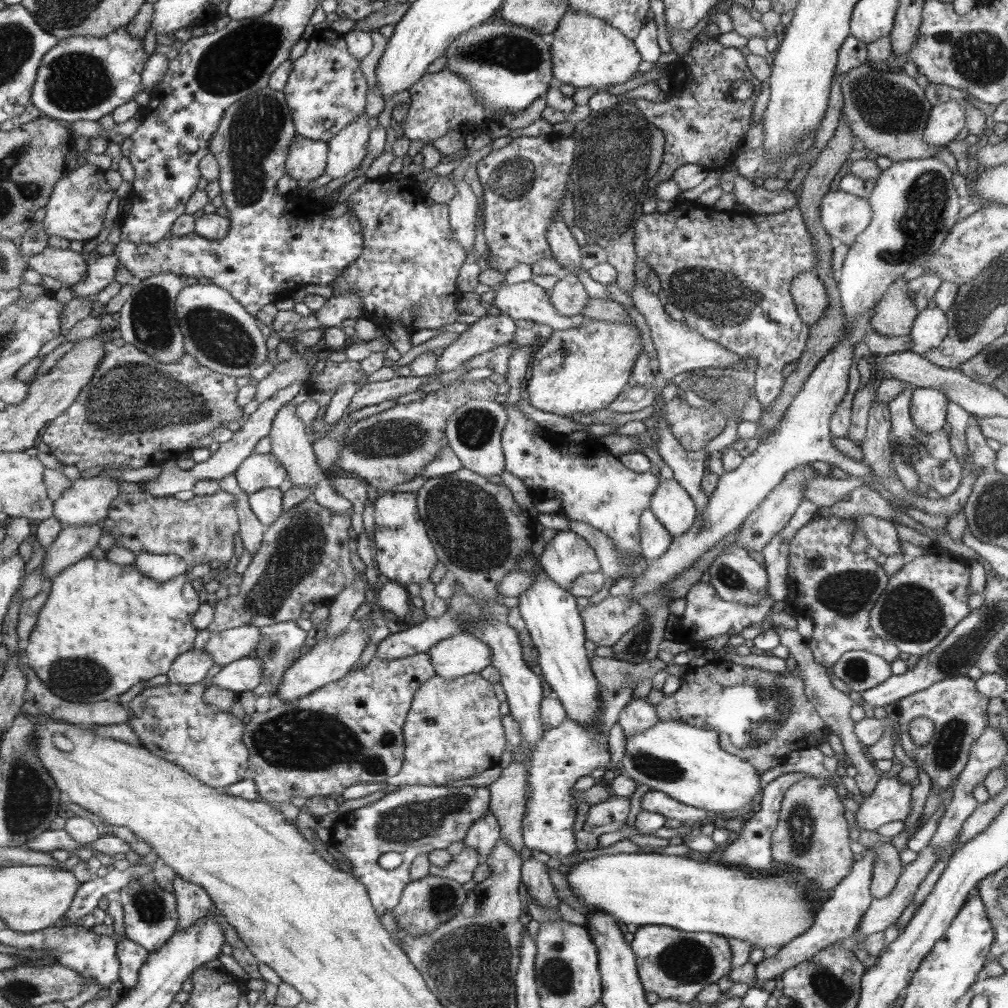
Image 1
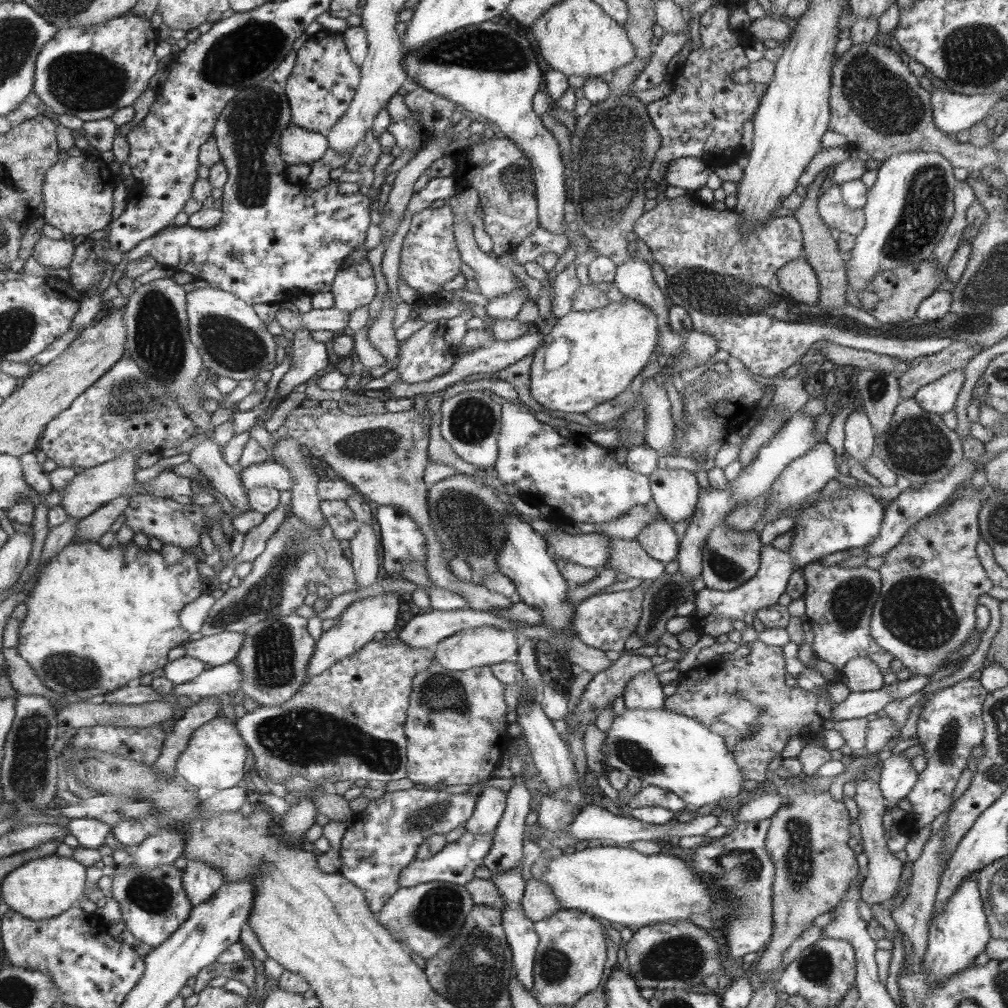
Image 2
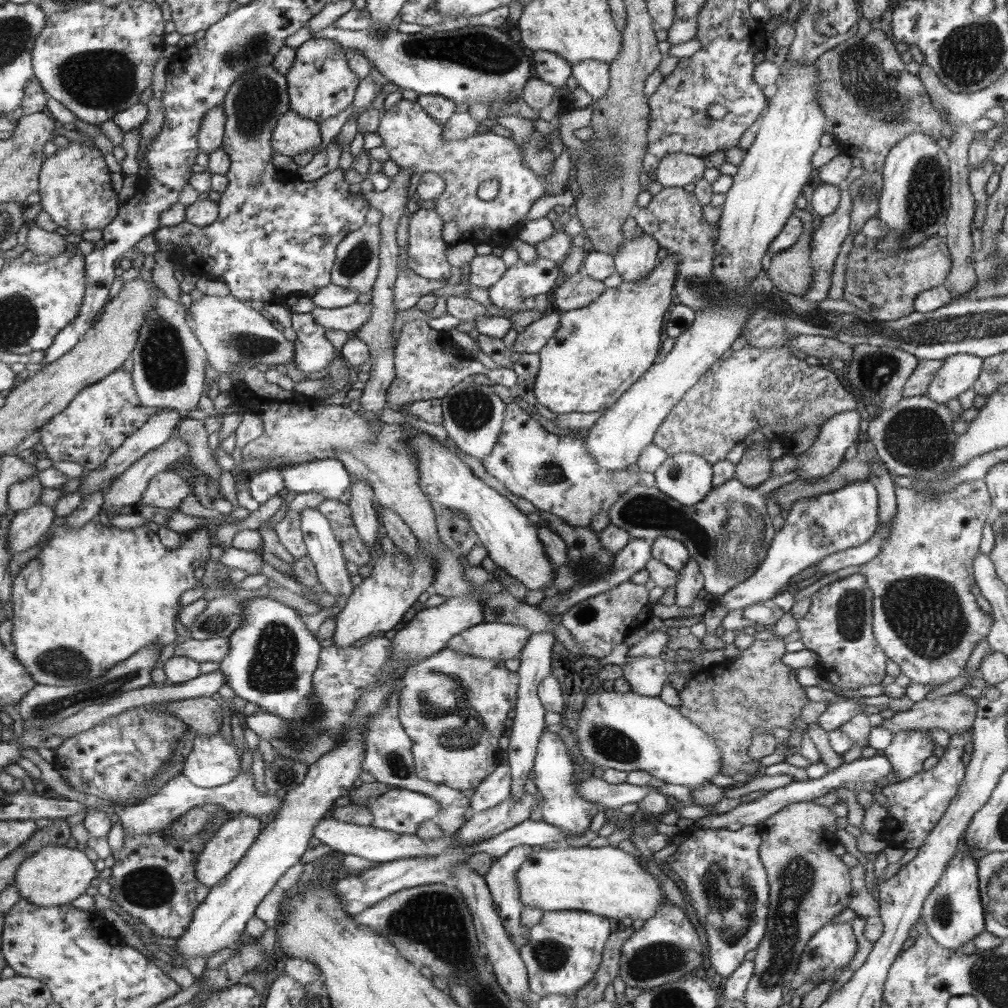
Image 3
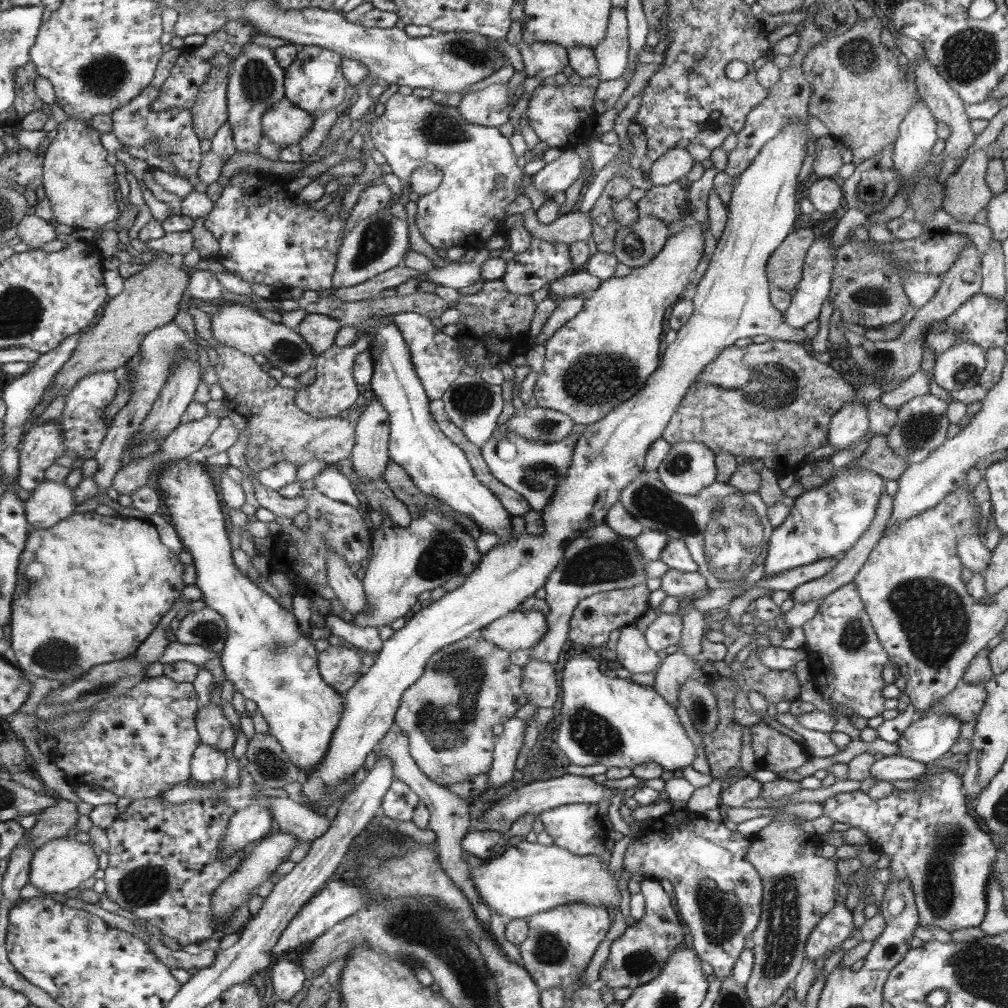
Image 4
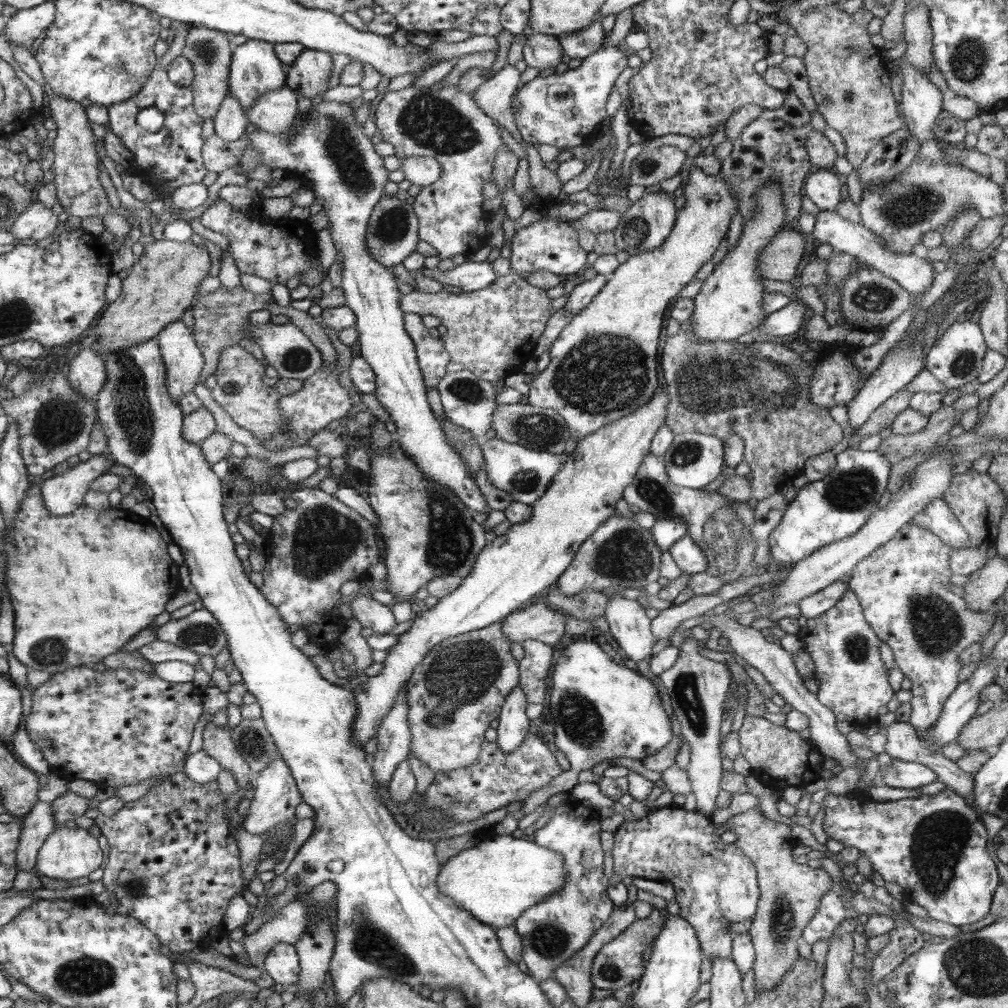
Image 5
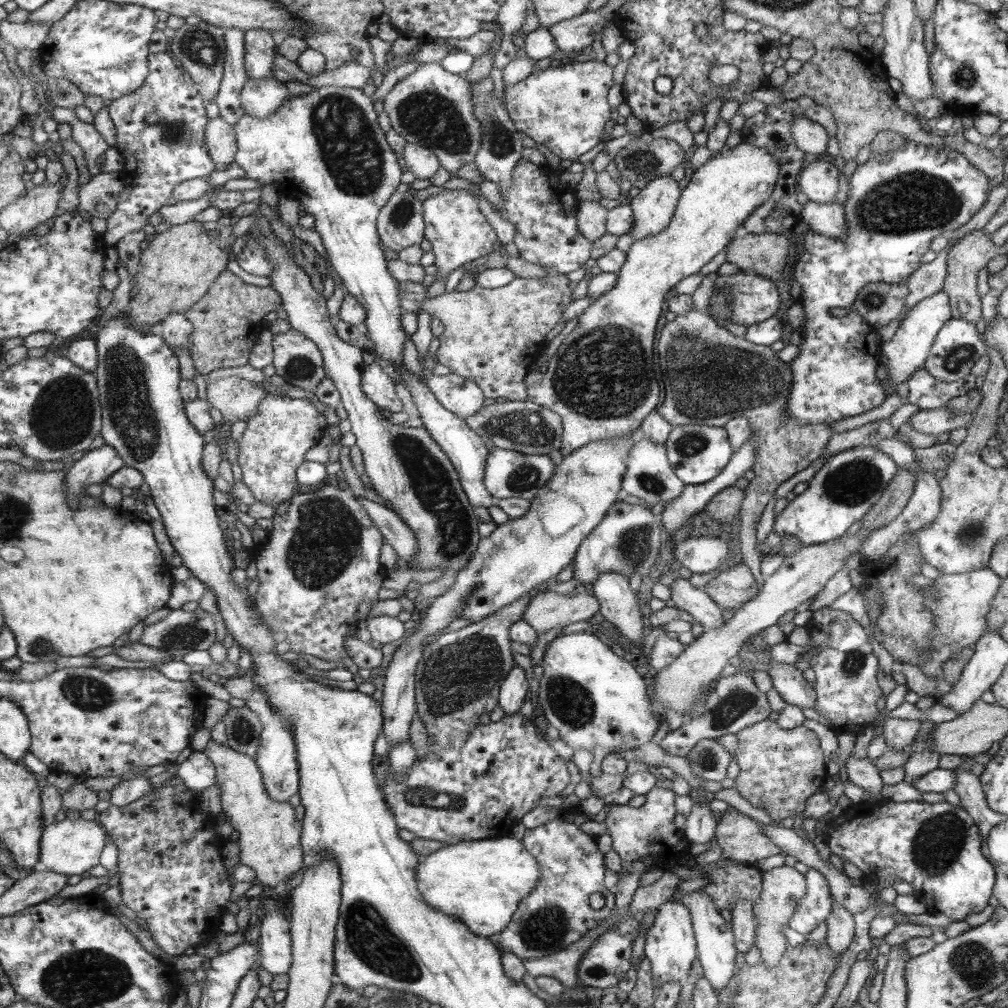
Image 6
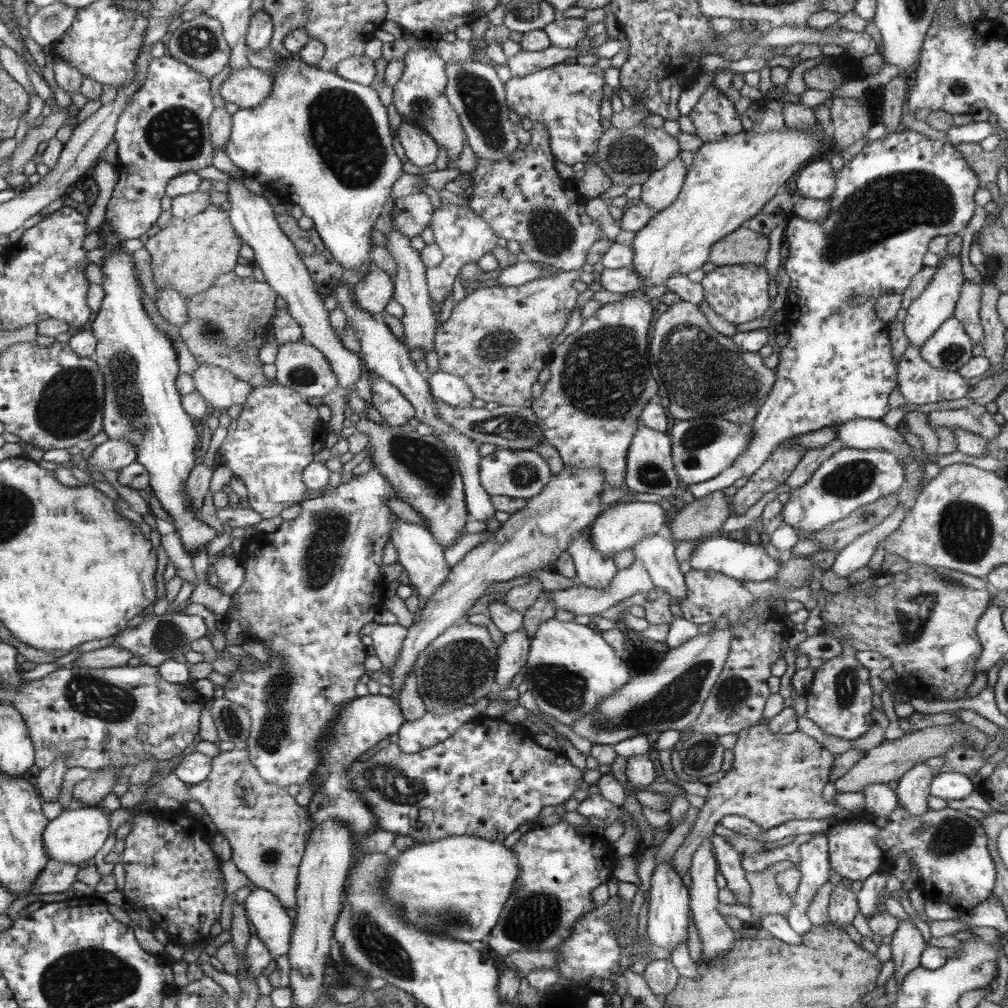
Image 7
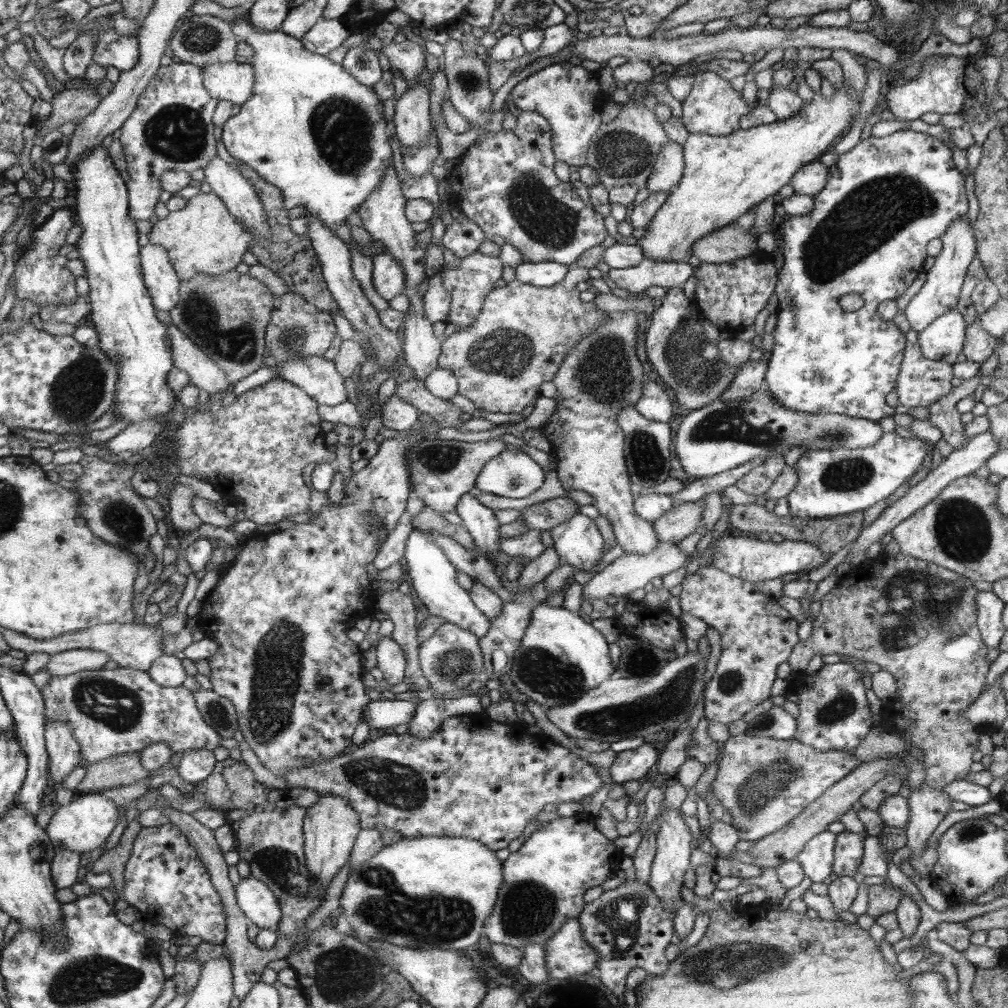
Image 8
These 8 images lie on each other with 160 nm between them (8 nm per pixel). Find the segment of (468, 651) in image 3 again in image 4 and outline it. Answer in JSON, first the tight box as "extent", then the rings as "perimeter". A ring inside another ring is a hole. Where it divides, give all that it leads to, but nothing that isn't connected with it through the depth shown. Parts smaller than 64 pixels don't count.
{"extent":[479,611,547,655],"perimeter":[[[514,611],[508,613],[505,617],[498,618],[492,624],[485,626],[479,634],[482,638],[489,639],[490,642],[496,643],[502,650],[508,650],[510,655],[517,650],[531,649],[547,631],[547,622],[545,614],[539,611]]]}

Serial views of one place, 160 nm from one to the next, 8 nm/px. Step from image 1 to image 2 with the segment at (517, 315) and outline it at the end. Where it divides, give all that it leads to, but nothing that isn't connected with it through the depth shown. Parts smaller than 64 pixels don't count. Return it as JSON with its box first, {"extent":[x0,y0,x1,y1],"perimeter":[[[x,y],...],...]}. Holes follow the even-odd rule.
{"extent":[453,218,523,298],"perimeter":[[[456,218],[453,230],[461,259],[476,273],[475,280],[486,298],[498,298],[523,286],[508,267],[504,267],[498,263],[497,258],[489,256],[478,247],[474,239],[474,229],[468,219]]]}

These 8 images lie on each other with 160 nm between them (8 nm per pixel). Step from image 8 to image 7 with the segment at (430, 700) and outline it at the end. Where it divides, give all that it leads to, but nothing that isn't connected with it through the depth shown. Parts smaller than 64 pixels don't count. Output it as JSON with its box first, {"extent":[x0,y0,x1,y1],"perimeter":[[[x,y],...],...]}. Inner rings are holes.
{"extent":[398,704,478,754],"perimeter":[[[466,704],[446,714],[434,715],[426,710],[420,720],[406,721],[398,733],[398,746],[406,754],[416,754],[450,738],[463,724],[474,720],[478,711]]]}

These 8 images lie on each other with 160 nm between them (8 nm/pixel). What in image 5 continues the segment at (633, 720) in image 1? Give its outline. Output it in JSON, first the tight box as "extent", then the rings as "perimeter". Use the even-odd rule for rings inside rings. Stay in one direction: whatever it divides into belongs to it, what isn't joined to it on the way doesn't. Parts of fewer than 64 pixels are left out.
{"extent":[604,595,653,662],"perimeter":[[[622,595],[608,596],[604,618],[608,621],[610,634],[615,638],[626,656],[634,662],[642,662],[652,656],[653,632],[650,632],[650,618],[646,609]]]}

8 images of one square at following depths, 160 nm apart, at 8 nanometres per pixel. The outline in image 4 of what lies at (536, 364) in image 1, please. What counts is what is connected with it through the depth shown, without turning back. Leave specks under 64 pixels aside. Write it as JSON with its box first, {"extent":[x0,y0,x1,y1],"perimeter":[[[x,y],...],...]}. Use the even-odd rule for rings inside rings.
{"extent":[534,220,705,425],"perimeter":[[[690,220],[685,229],[678,232],[676,235],[672,235],[666,244],[662,247],[662,250],[644,266],[638,268],[632,268],[631,272],[626,277],[612,277],[608,280],[601,281],[601,285],[593,292],[591,292],[584,304],[584,308],[581,313],[578,313],[576,317],[566,322],[564,326],[561,326],[546,342],[545,342],[545,361],[543,364],[543,372],[539,373],[539,377],[534,384],[534,398],[538,402],[538,407],[548,408],[560,413],[570,416],[574,424],[582,425],[595,425],[596,422],[605,418],[606,414],[613,412],[620,405],[624,405],[630,399],[637,396],[638,393],[644,389],[645,382],[649,380],[650,376],[658,370],[658,362],[660,362],[660,340],[662,340],[662,334],[664,334],[664,314],[666,314],[666,308],[672,306],[680,298],[682,290],[686,288],[688,284],[688,276],[690,272],[698,266],[702,254],[704,254],[705,238],[703,238],[702,227],[695,221]]]}

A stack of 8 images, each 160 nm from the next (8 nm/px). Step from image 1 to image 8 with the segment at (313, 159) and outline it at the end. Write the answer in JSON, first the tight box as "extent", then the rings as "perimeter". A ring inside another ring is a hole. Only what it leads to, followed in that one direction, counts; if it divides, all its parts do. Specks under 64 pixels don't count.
{"extent":[202,63,256,105],"perimeter":[[[218,63],[202,69],[205,86],[209,93],[219,101],[244,105],[253,96],[256,88],[256,74],[250,63]]]}

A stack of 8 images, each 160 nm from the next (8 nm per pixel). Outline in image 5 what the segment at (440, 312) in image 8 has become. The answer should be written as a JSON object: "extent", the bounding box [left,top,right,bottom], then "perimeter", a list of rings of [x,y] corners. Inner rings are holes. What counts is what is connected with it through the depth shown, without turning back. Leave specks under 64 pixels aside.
{"extent":[375,82,504,259],"perimeter":[[[436,82],[434,84],[430,84],[428,87],[420,88],[412,84],[410,87],[406,87],[401,90],[386,91],[384,97],[377,105],[375,113],[375,123],[378,134],[382,136],[382,140],[384,142],[390,142],[390,144],[394,146],[396,150],[394,156],[397,156],[401,163],[405,160],[405,158],[410,156],[426,156],[434,158],[440,163],[441,177],[434,184],[430,184],[430,186],[424,186],[420,193],[414,195],[416,201],[413,204],[413,209],[415,210],[419,222],[419,240],[424,240],[424,242],[428,242],[428,244],[431,244],[434,248],[436,248],[436,250],[439,252],[438,256],[441,259],[450,258],[455,254],[463,254],[467,256],[469,254],[475,253],[477,250],[480,250],[480,248],[488,243],[488,220],[486,220],[486,214],[484,214],[484,208],[482,208],[482,202],[484,202],[484,196],[482,196],[482,188],[484,188],[484,184],[493,182],[493,164],[496,160],[497,153],[504,146],[504,142],[502,142],[502,136],[500,136],[500,130],[496,128],[494,119],[490,118],[489,115],[485,113],[485,111],[482,111],[480,106],[477,106],[474,96],[470,96],[470,94],[466,94],[466,92],[460,92],[460,90],[456,90],[456,85],[457,84],[448,86],[440,85],[439,82]]]}

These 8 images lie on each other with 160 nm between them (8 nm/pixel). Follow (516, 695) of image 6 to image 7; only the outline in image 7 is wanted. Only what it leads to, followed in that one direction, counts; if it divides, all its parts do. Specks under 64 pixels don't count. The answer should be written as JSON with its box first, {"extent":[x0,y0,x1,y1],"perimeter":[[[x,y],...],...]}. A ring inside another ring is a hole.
{"extent":[497,626,531,690],"perimeter":[[[523,626],[516,632],[505,634],[504,643],[498,645],[497,682],[499,690],[509,688],[512,679],[525,666],[531,639]]]}

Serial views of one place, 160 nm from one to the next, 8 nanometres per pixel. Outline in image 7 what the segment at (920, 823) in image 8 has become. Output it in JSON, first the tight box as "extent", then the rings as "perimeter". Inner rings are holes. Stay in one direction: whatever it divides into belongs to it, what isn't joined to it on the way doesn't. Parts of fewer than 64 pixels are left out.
{"extent":[895,763,935,817],"perimeter":[[[925,763],[917,764],[897,780],[898,787],[895,789],[901,805],[910,811],[915,817],[926,812],[927,797],[932,794],[931,786],[935,771]]]}

